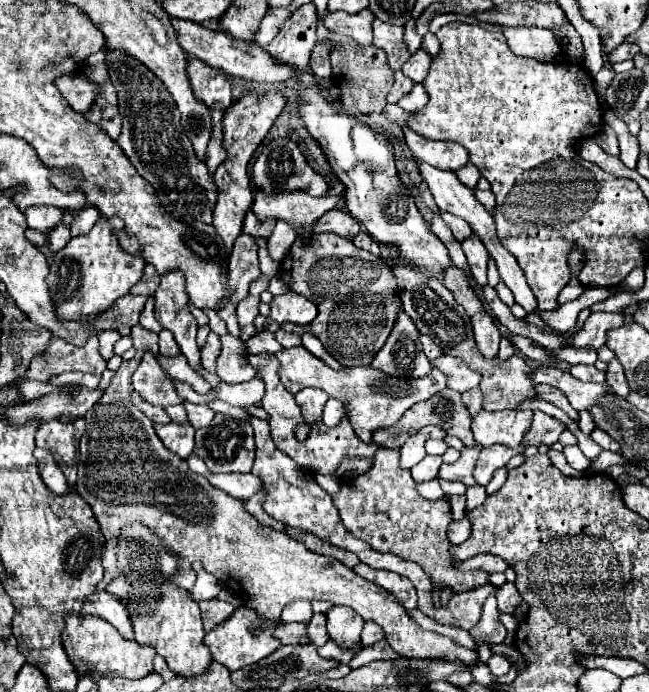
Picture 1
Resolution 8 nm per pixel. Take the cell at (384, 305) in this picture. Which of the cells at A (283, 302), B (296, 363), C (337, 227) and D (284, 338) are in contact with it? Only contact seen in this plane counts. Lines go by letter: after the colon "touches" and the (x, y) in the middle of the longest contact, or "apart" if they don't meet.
A: touches (306, 299)
B: touches (356, 366)
C: touches (333, 233)
D: touches (290, 331)

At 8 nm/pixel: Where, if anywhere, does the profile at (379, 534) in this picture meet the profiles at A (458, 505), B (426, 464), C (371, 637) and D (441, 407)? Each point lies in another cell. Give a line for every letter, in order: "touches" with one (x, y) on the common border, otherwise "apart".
A: touches (450, 507)
B: touches (412, 476)
C: apart
D: touches (390, 448)

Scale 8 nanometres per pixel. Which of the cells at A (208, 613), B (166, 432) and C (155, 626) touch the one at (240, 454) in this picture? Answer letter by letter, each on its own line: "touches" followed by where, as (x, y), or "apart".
A: apart
B: touches (194, 440)
C: apart

